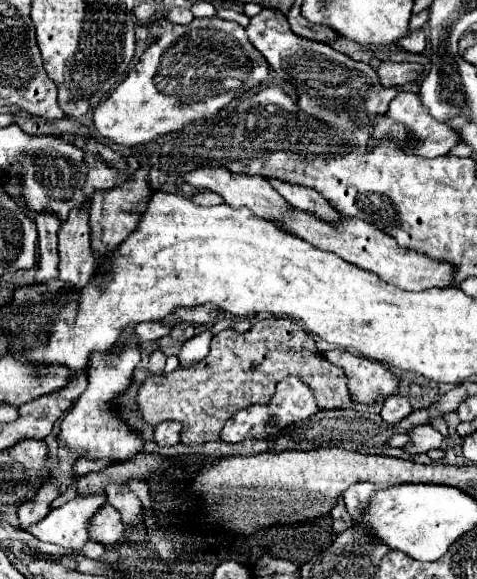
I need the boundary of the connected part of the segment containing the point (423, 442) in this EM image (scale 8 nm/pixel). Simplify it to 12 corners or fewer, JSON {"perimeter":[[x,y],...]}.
{"perimeter":[[419,425],[411,433],[409,453],[439,449],[443,435],[431,425]]}

